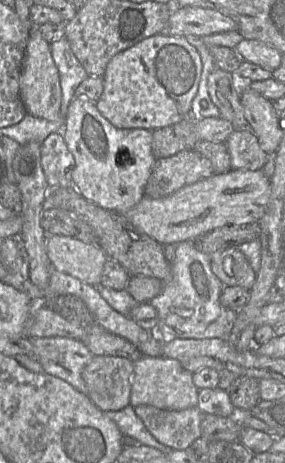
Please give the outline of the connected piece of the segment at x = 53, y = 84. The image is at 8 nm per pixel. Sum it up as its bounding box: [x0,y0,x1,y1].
[20,27,62,121]

